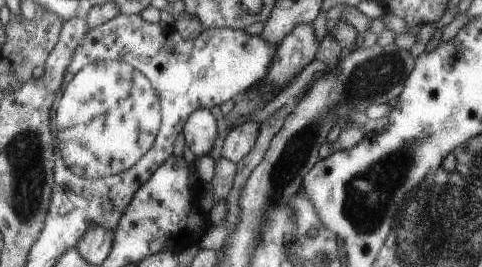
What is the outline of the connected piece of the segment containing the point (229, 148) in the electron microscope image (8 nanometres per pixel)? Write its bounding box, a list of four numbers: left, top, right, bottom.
[220,121,259,162]

